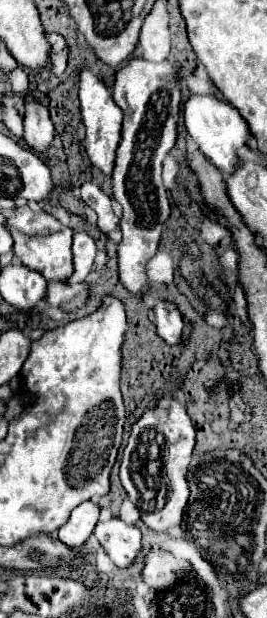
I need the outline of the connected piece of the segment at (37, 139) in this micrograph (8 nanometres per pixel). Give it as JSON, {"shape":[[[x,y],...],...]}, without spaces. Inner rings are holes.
{"shape":[[[38,95],[26,97],[26,115],[24,115],[24,141],[28,147],[44,155],[54,139],[54,125],[50,121],[48,109],[44,105],[38,105]]]}

